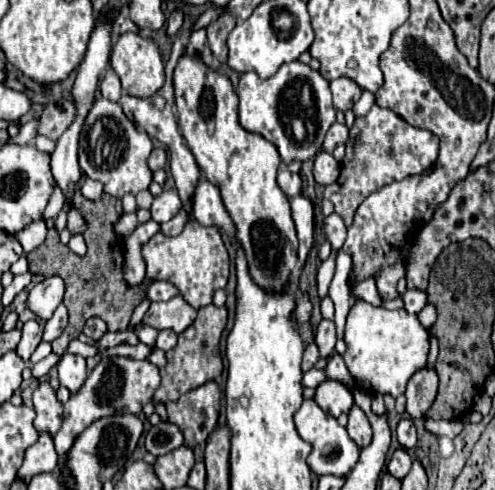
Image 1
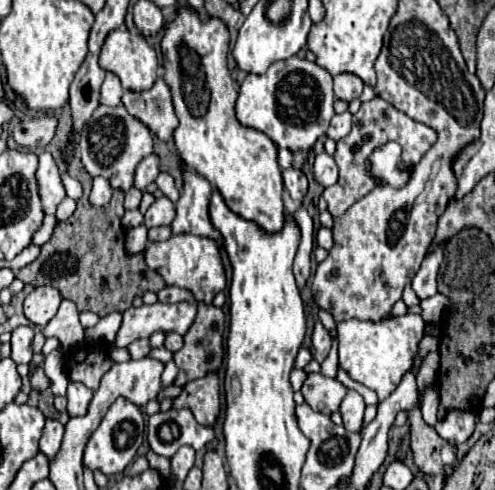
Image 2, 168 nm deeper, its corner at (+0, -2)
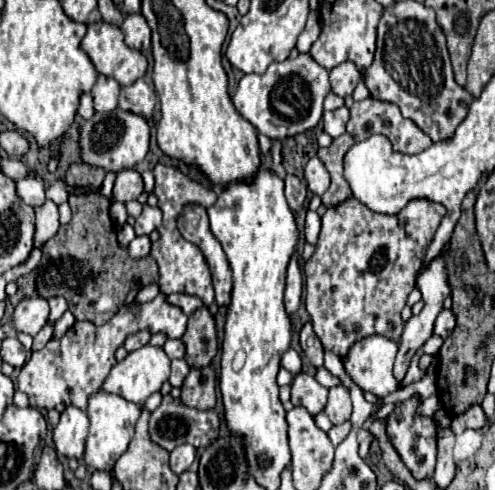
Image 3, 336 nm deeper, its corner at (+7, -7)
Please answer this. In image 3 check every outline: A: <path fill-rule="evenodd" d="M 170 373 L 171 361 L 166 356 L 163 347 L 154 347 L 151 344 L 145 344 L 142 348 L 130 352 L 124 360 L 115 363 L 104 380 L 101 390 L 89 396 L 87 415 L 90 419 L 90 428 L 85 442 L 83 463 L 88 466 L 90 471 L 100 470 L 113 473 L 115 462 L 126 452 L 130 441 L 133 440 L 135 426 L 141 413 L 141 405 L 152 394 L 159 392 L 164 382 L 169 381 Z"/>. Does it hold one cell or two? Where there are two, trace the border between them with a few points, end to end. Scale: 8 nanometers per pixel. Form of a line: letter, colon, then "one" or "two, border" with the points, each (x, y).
A: two, border (101, 390), (121, 395), (129, 401), (140, 405)

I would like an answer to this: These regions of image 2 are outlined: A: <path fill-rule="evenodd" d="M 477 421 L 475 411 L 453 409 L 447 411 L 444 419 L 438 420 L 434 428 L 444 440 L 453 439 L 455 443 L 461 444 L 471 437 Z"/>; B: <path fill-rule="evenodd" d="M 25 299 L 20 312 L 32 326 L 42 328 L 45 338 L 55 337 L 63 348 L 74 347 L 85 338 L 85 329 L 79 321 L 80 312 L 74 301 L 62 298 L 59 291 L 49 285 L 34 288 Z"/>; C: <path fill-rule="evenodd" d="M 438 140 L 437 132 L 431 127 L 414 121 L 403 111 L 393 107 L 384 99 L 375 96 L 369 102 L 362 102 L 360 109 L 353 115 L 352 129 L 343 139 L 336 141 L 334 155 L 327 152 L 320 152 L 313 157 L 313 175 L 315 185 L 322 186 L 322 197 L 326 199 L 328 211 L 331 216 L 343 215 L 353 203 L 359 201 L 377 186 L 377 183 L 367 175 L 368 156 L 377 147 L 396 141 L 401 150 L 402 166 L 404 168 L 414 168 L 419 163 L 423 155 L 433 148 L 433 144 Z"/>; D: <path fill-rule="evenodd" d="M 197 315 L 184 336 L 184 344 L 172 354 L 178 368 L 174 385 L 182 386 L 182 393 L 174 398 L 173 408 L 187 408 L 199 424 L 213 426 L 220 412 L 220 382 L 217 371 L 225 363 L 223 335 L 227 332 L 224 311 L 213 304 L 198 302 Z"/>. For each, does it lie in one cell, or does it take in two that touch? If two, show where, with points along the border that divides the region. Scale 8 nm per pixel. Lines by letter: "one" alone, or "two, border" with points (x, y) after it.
A: one
B: two, border (62, 298), (56, 312), (41, 327)
C: two, border (332, 156), (337, 167), (337, 180), (332, 185), (326, 186), (323, 189)
D: two, border (216, 373), (214, 371), (207, 372), (198, 378), (189, 380), (182, 386)

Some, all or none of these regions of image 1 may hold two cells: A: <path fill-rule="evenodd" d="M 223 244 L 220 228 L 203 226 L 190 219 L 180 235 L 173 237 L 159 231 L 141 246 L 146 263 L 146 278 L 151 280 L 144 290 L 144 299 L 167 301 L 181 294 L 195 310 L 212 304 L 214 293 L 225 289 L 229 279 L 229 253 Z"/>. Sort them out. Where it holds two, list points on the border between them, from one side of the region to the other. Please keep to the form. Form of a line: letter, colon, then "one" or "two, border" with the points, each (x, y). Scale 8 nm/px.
A: two, border (151, 281), (156, 279), (168, 280), (179, 293)

